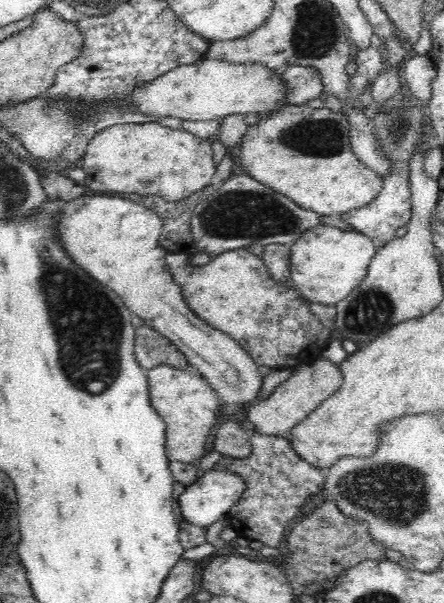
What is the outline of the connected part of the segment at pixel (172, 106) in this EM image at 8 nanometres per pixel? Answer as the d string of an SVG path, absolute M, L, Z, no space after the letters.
M204 58L200 65L182 65L174 68L160 77L156 77L150 83L138 85L130 97L129 103L142 113L147 115L156 115L160 120L176 117L180 120L205 121L214 119L223 119L228 115L244 115L248 117L249 113L256 113L260 119L270 117L271 113L286 104L286 84L278 78L276 71L270 71L266 66L258 63L234 64L226 61L218 61Z

